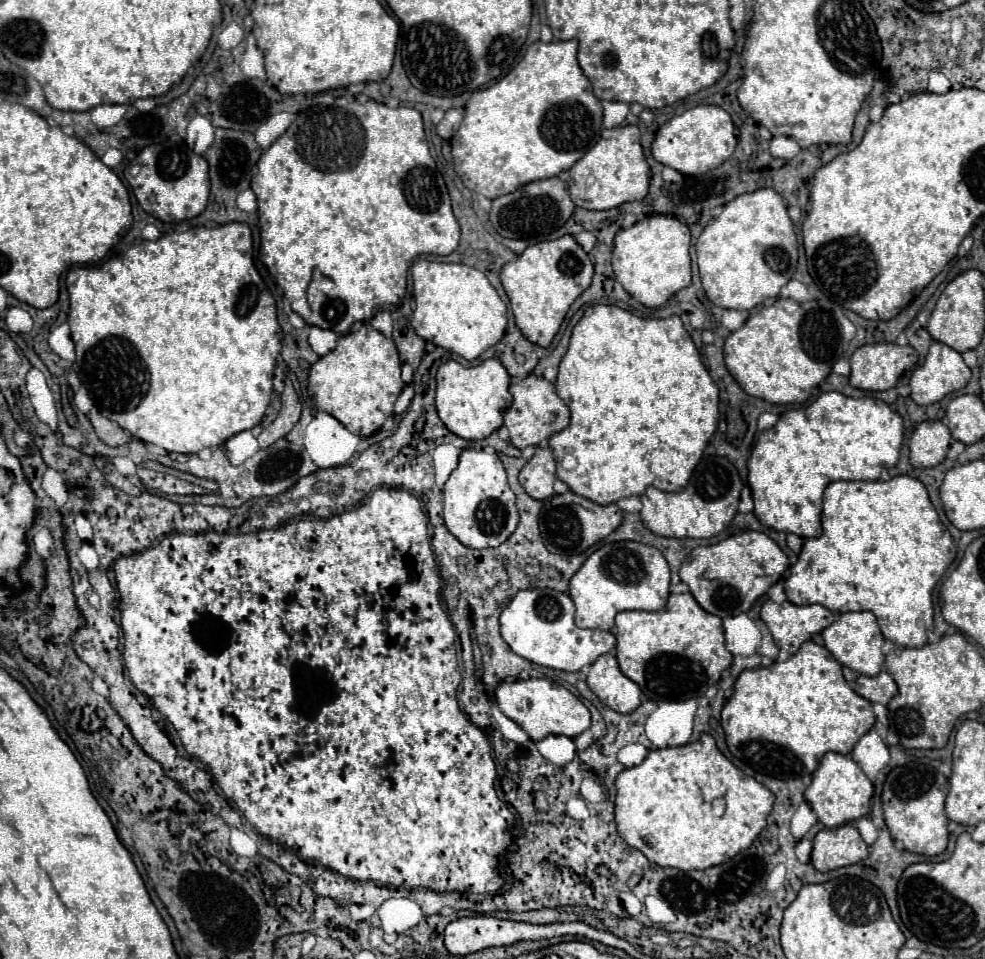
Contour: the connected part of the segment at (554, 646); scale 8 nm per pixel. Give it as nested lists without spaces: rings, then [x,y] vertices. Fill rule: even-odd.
[[[525,589],[519,591],[509,607],[501,613],[501,635],[511,651],[531,663],[561,669],[561,671],[581,671],[593,665],[597,657],[615,649],[615,635],[611,631],[599,629],[579,629],[573,623],[575,605],[567,593],[553,589]]]

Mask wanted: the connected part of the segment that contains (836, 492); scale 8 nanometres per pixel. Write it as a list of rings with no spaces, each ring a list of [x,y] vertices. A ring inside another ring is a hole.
[[[899,475],[899,477],[891,479],[891,481],[833,481],[823,493],[821,523],[823,523],[821,537],[807,539],[803,543],[803,549],[799,553],[797,563],[789,569],[789,577],[785,579],[787,601],[791,601],[795,605],[819,603],[819,605],[823,605],[823,607],[827,607],[829,611],[835,611],[835,613],[871,611],[871,613],[875,613],[875,617],[879,621],[879,627],[881,627],[881,633],[885,635],[885,639],[889,639],[889,641],[893,641],[895,645],[901,645],[901,647],[923,647],[927,643],[927,633],[933,631],[933,599],[931,599],[931,593],[933,593],[937,581],[947,571],[947,567],[953,563],[955,553],[957,553],[953,537],[947,531],[947,527],[941,523],[933,503],[929,501],[925,485],[921,481],[917,481],[917,479],[913,479],[913,477],[907,477],[907,475]]]

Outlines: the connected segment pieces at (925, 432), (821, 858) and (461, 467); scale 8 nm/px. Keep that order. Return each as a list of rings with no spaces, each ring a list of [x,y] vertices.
[[[923,421],[915,427],[909,441],[909,461],[913,467],[939,465],[949,449],[951,435],[941,421]]]
[[[853,825],[823,829],[813,839],[811,863],[817,871],[831,871],[863,861],[869,855],[867,843]]]
[[[463,449],[459,465],[453,469],[443,489],[443,519],[447,529],[467,547],[485,549],[499,547],[515,531],[519,513],[515,507],[515,493],[507,485],[505,467],[497,453]]]

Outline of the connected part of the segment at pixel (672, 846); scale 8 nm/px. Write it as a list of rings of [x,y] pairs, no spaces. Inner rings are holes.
[[[703,733],[695,743],[649,751],[641,765],[617,775],[615,787],[615,823],[621,839],[639,849],[651,863],[681,871],[709,869],[729,861],[739,851],[745,851],[767,825],[767,815],[775,801],[775,795],[767,787],[739,771],[717,749],[715,739],[709,733]]]

